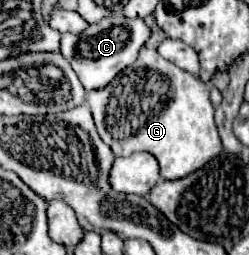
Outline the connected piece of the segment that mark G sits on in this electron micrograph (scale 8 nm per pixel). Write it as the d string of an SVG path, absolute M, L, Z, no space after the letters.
M142 47L134 65L120 71L112 79L112 83L108 83L104 89L88 93L86 101L94 115L100 139L112 149L116 157L126 157L132 155L134 151L146 151L158 159L160 177L176 181L198 171L200 167L204 167L208 161L212 161L222 153L218 129L214 123L214 107L210 103L208 93L210 93L208 85L202 83L198 77L160 57L156 49Z

